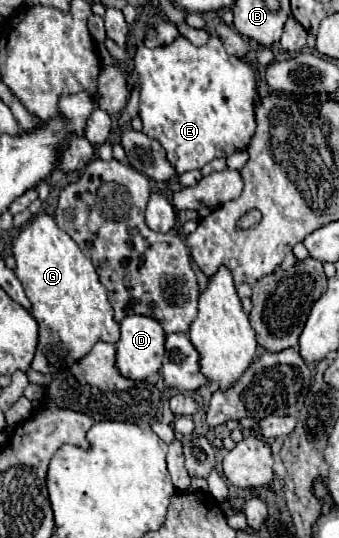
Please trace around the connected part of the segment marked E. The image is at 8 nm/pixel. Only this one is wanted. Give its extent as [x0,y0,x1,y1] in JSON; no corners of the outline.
[133,36,255,174]

